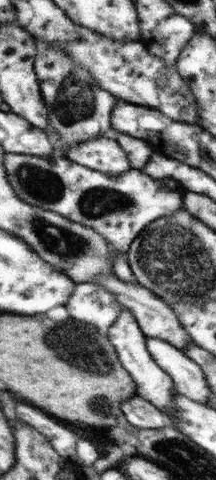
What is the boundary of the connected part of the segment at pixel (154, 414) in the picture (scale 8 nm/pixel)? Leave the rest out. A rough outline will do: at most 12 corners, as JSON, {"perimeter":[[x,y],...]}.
{"perimeter":[[137,395],[123,400],[122,416],[131,426],[157,429],[171,420]]}

